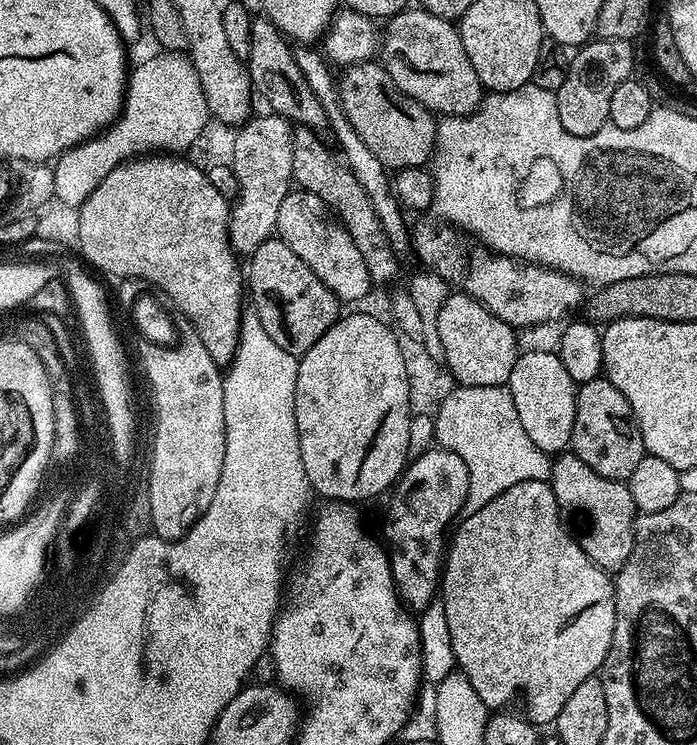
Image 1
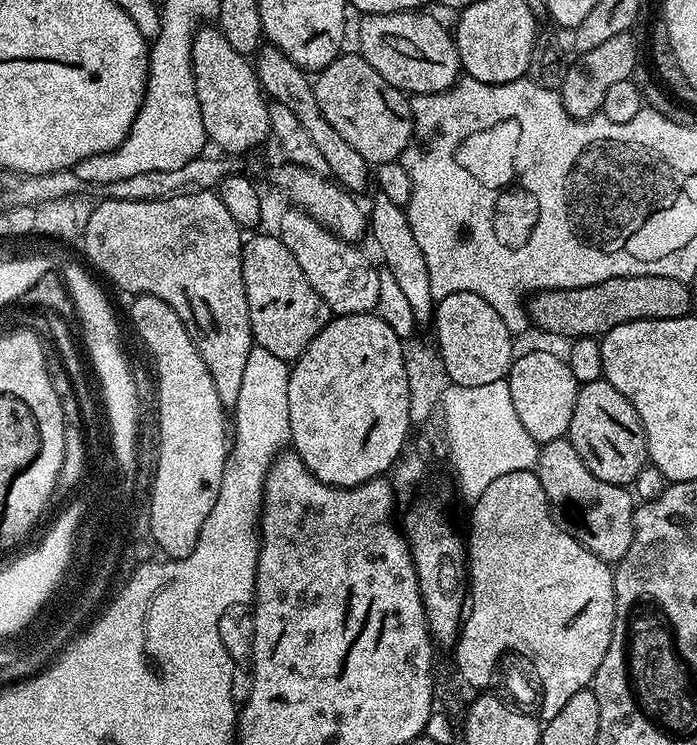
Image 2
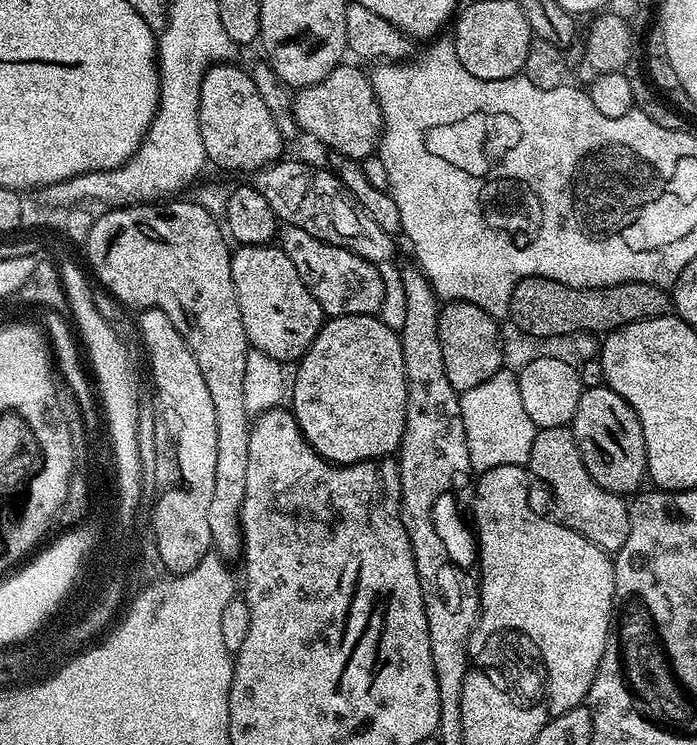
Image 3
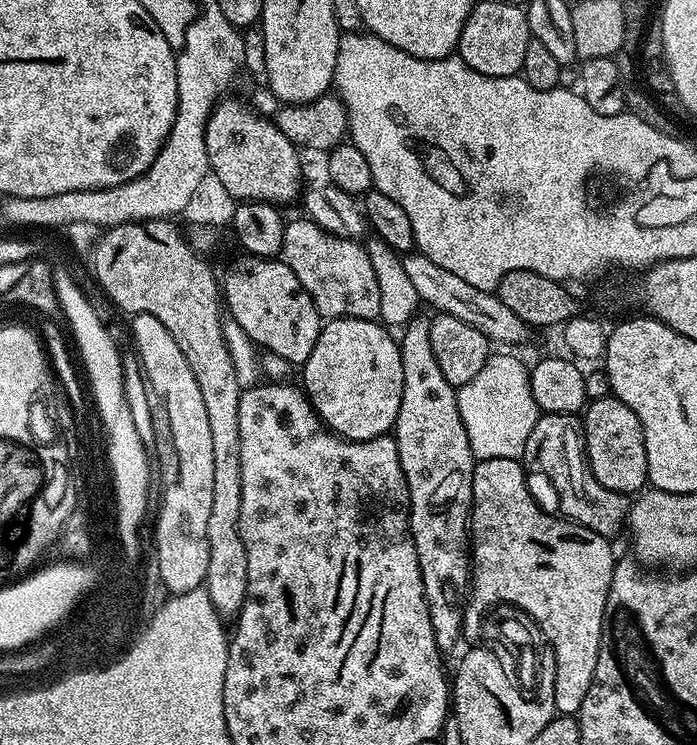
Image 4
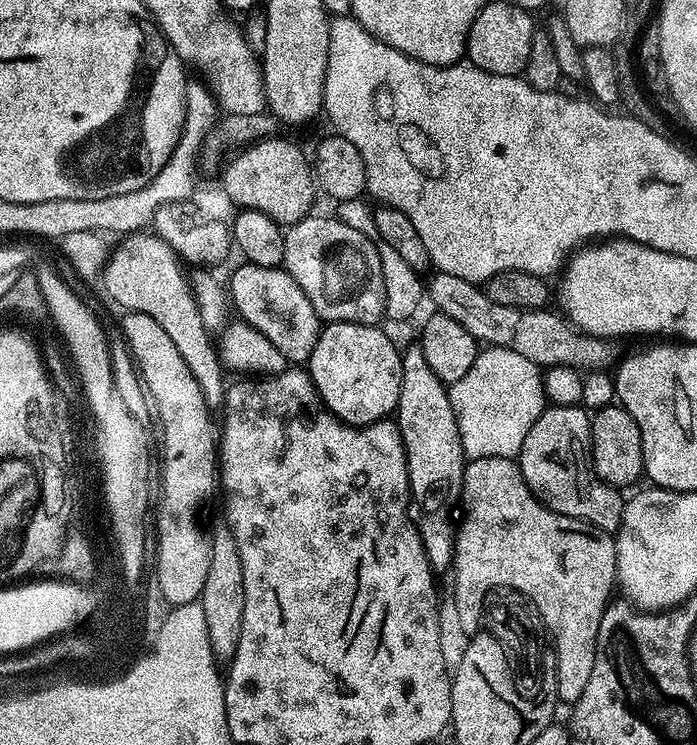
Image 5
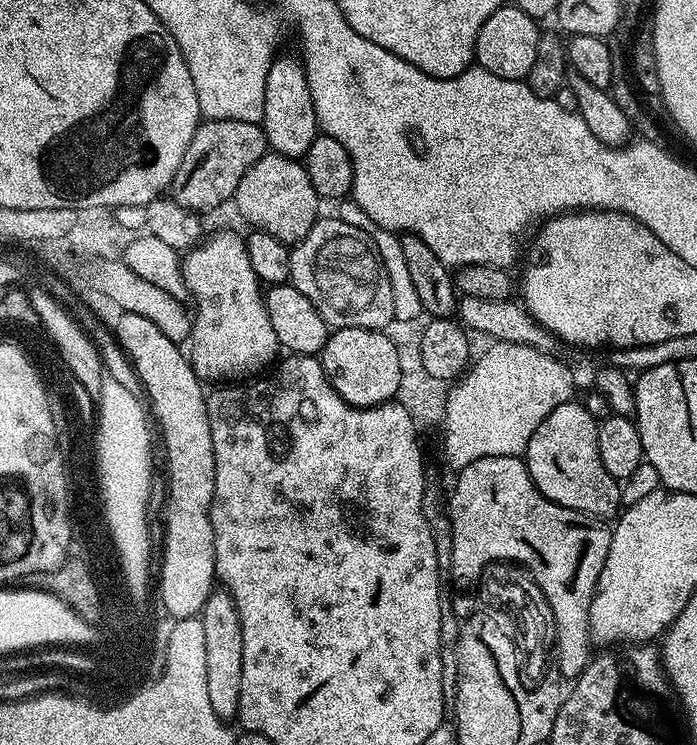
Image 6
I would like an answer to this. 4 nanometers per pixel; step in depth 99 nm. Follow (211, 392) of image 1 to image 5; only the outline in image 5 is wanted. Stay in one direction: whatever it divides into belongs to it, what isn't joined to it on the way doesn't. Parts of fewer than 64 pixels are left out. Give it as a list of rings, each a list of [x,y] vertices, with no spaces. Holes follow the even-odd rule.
[[[128,312],[125,317],[122,329],[128,351],[133,360],[144,366],[143,375],[148,376],[147,384],[152,384],[152,392],[156,392],[156,404],[160,416],[166,417],[168,432],[168,464],[162,469],[164,497],[156,520],[160,531],[160,561],[156,564],[154,584],[168,592],[172,606],[195,604],[210,571],[212,542],[209,533],[200,529],[199,520],[200,507],[218,492],[218,428],[212,425],[213,413],[170,334],[150,314]]]

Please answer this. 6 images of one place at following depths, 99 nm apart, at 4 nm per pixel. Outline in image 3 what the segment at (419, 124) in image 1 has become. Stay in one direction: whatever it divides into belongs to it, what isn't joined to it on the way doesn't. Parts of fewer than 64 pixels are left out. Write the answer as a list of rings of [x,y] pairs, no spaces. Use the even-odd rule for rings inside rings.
[[[342,62],[321,82],[299,89],[293,95],[292,113],[301,133],[312,136],[345,159],[359,160],[373,155],[383,135],[383,116],[366,72]]]

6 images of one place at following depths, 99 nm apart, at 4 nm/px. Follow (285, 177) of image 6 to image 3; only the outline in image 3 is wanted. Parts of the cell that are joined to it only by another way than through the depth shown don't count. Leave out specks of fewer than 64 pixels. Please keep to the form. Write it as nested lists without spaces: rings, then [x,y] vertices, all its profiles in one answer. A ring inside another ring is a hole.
[[[232,62],[214,64],[204,72],[202,86],[200,87],[200,129],[202,130],[202,142],[204,143],[204,155],[212,160],[220,168],[228,172],[248,172],[255,174],[260,168],[273,164],[281,159],[280,151],[286,147],[286,141],[280,135],[278,126],[274,126],[274,118],[258,95],[258,89],[254,87],[251,75],[244,72]]]

